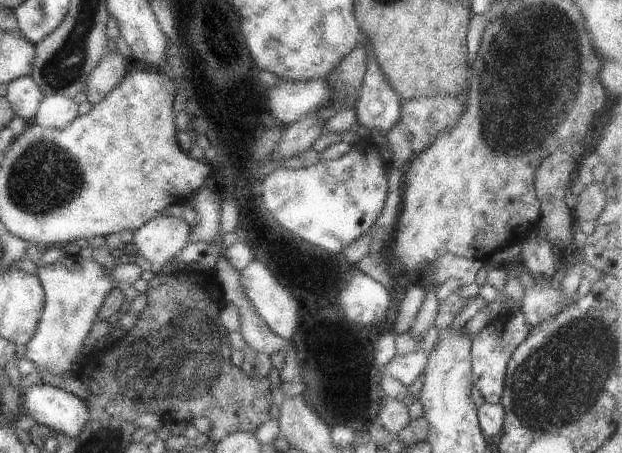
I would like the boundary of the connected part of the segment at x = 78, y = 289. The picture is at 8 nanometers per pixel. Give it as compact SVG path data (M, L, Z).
M65 255L53 264L37 268L39 282L44 290L44 309L35 334L26 344L23 359L31 362L37 370L61 376L65 372L77 373L85 359L82 353L93 324L107 294L117 282L135 284L141 278L142 270L135 263L119 264L107 270L94 259L78 255Z

